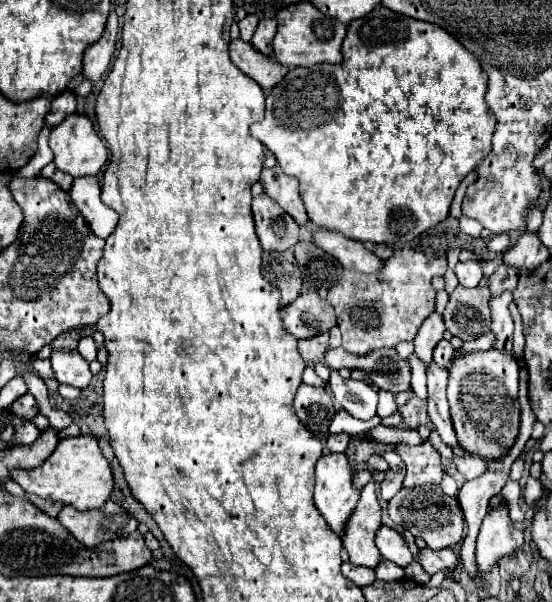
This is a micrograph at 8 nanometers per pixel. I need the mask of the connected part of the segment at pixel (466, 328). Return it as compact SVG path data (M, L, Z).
M456 286L444 310L446 328L462 340L476 340L490 332L490 290L488 286Z

